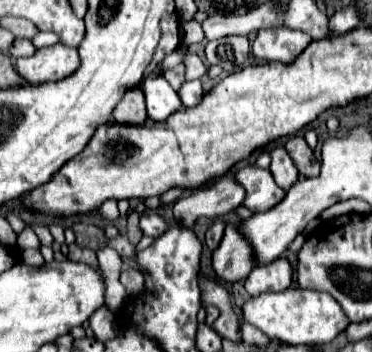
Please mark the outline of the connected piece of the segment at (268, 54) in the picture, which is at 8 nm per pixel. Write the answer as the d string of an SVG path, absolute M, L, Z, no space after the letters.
M287 26L263 28L253 40L253 54L259 60L291 64L313 38L301 30L291 30Z

